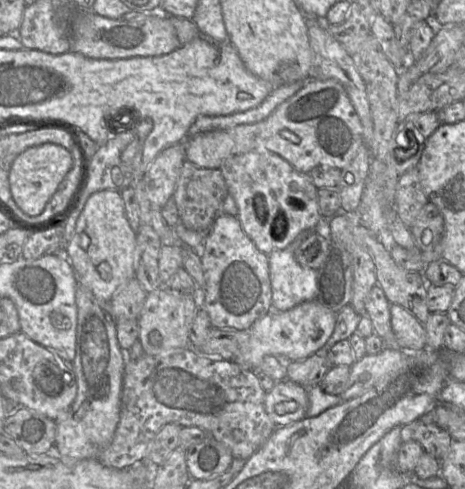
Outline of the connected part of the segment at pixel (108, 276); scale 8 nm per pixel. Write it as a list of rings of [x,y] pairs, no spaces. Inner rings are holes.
[[[102,190],[93,193],[86,201],[77,220],[73,238],[67,244],[68,260],[76,273],[77,282],[87,287],[98,300],[104,302],[110,302],[116,290],[135,277],[136,233],[126,217],[120,192]],[[82,233],[90,238],[87,249],[79,245]]]

